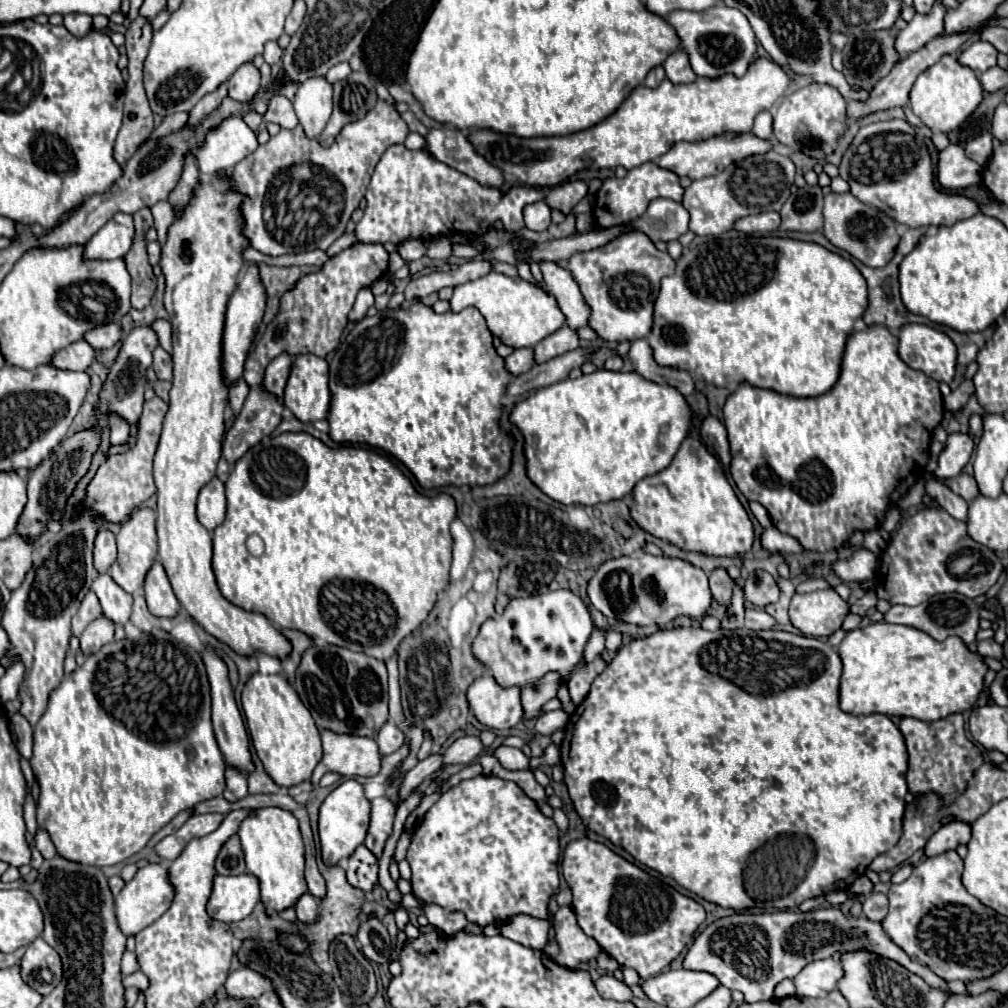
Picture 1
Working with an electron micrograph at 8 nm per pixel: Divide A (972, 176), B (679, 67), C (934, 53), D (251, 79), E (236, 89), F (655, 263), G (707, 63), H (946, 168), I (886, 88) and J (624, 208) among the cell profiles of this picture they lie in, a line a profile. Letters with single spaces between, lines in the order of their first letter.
A H
B
C I
D E
F
G
J

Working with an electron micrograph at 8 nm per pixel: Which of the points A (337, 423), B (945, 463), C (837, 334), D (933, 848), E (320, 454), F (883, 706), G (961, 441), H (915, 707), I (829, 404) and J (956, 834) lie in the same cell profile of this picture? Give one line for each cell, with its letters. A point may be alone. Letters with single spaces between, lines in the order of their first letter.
A
B G
C
D J
E
F H
I

